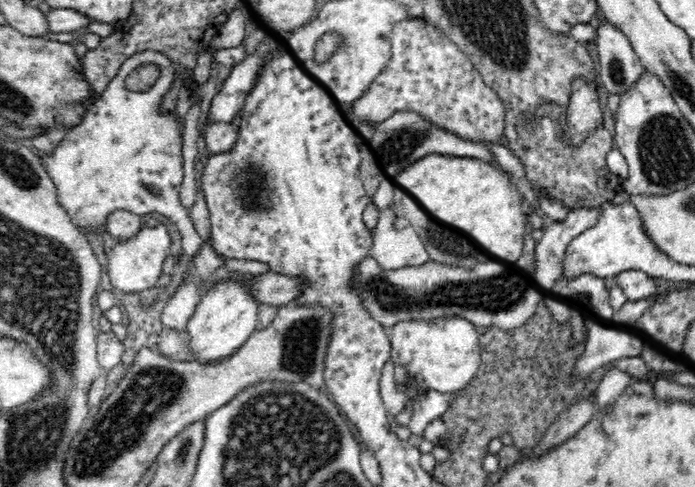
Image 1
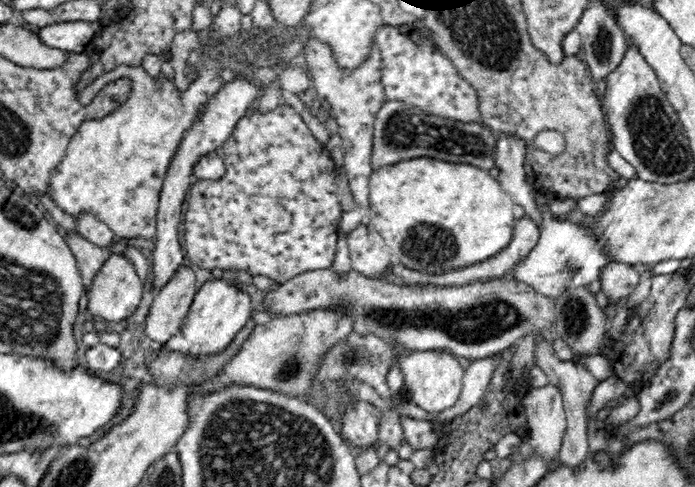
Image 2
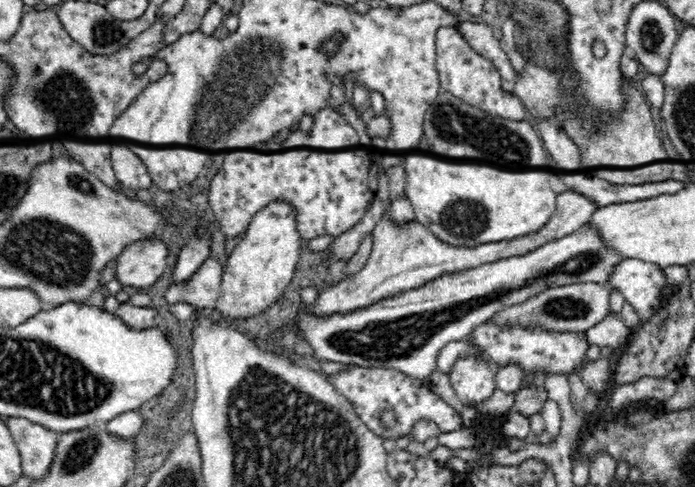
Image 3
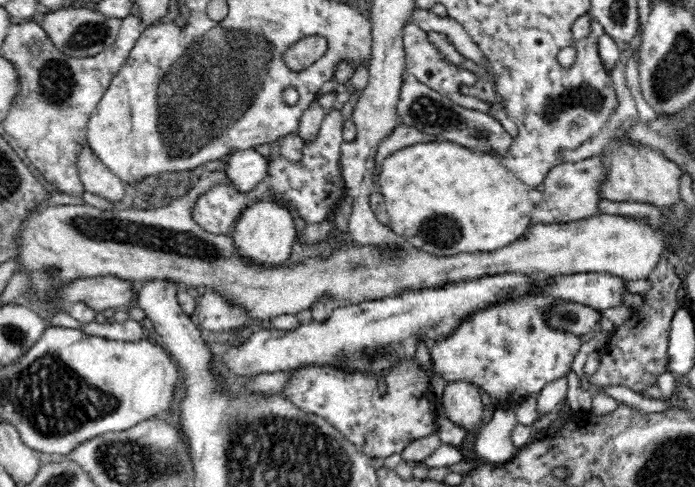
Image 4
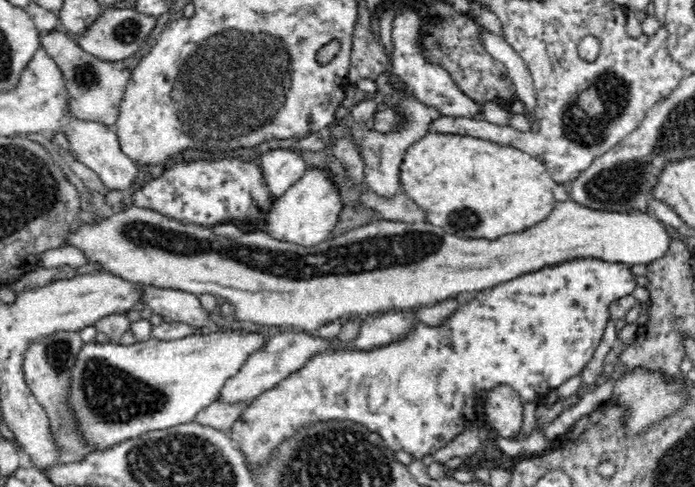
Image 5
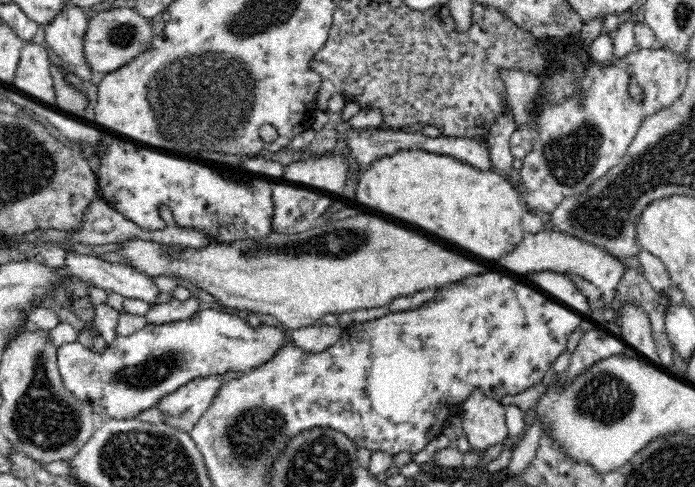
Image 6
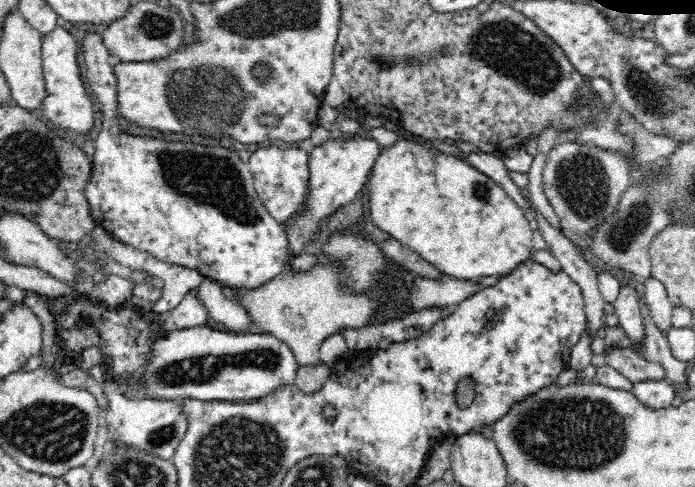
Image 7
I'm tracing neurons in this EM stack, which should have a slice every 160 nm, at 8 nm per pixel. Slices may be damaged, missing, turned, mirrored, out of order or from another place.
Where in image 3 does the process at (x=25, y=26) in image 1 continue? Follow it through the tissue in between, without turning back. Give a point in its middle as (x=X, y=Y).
(x=91, y=25)

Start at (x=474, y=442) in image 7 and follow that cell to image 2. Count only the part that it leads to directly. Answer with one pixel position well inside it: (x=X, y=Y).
(x=432, y=379)

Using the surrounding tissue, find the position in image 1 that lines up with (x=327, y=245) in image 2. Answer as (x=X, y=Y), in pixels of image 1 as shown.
(x=349, y=228)

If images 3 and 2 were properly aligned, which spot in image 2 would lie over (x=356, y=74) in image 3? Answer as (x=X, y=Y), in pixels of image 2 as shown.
(x=307, y=83)

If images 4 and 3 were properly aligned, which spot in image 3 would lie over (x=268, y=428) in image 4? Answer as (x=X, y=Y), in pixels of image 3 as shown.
(x=283, y=417)

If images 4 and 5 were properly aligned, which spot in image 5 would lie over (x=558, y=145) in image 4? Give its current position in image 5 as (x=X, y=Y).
(x=581, y=132)

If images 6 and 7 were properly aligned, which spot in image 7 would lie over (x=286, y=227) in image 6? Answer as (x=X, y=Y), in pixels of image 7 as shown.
(x=281, y=251)

